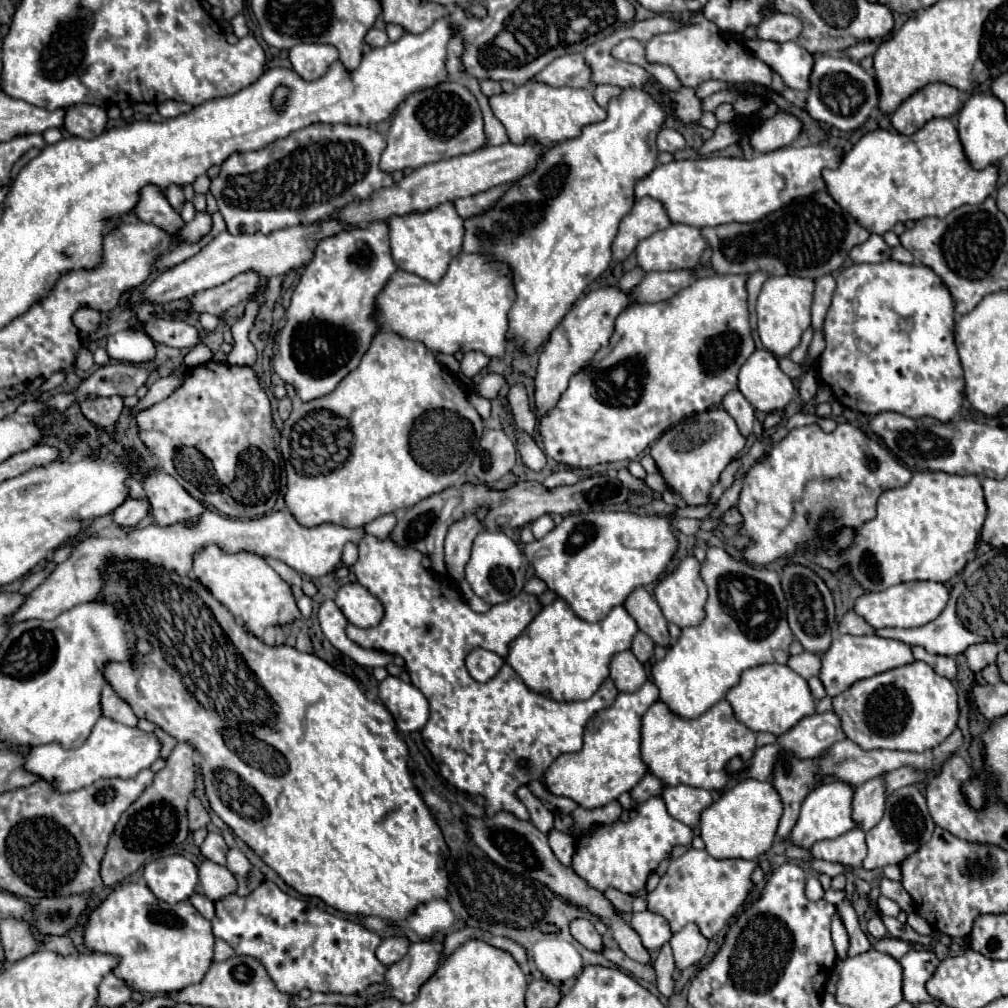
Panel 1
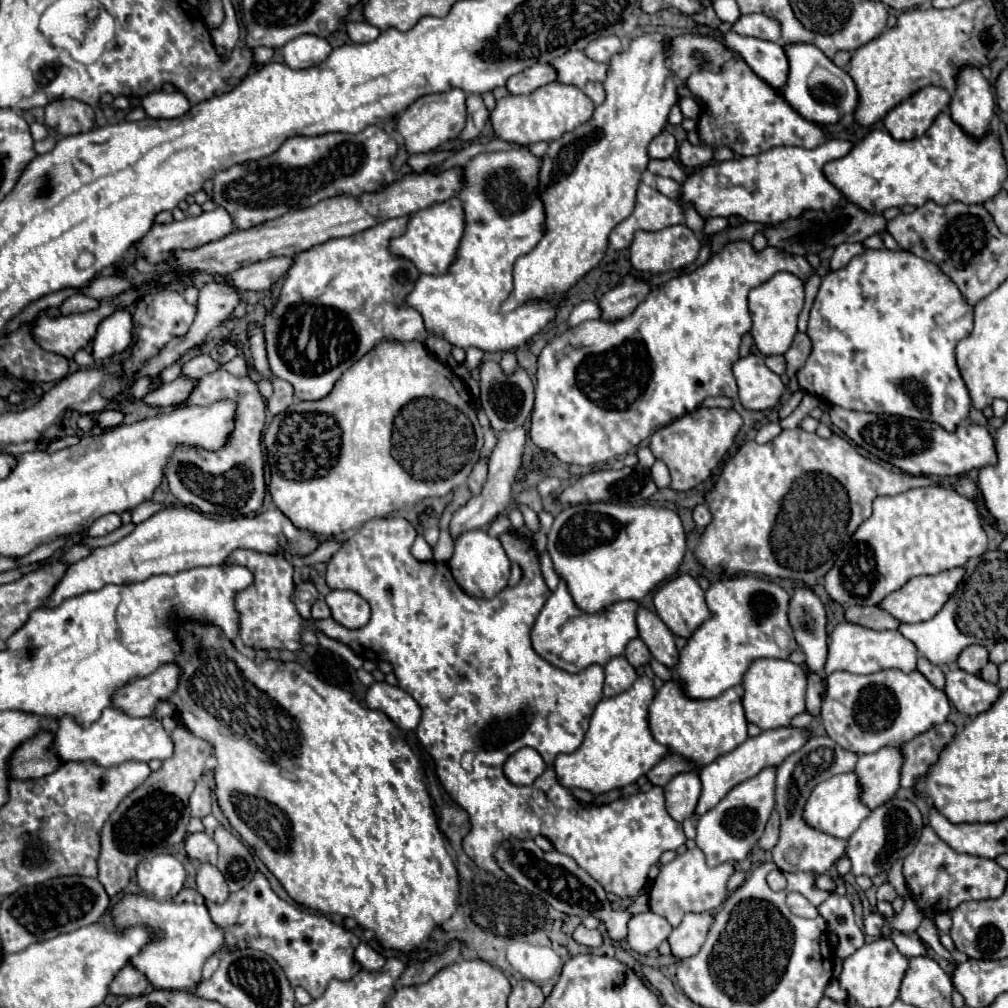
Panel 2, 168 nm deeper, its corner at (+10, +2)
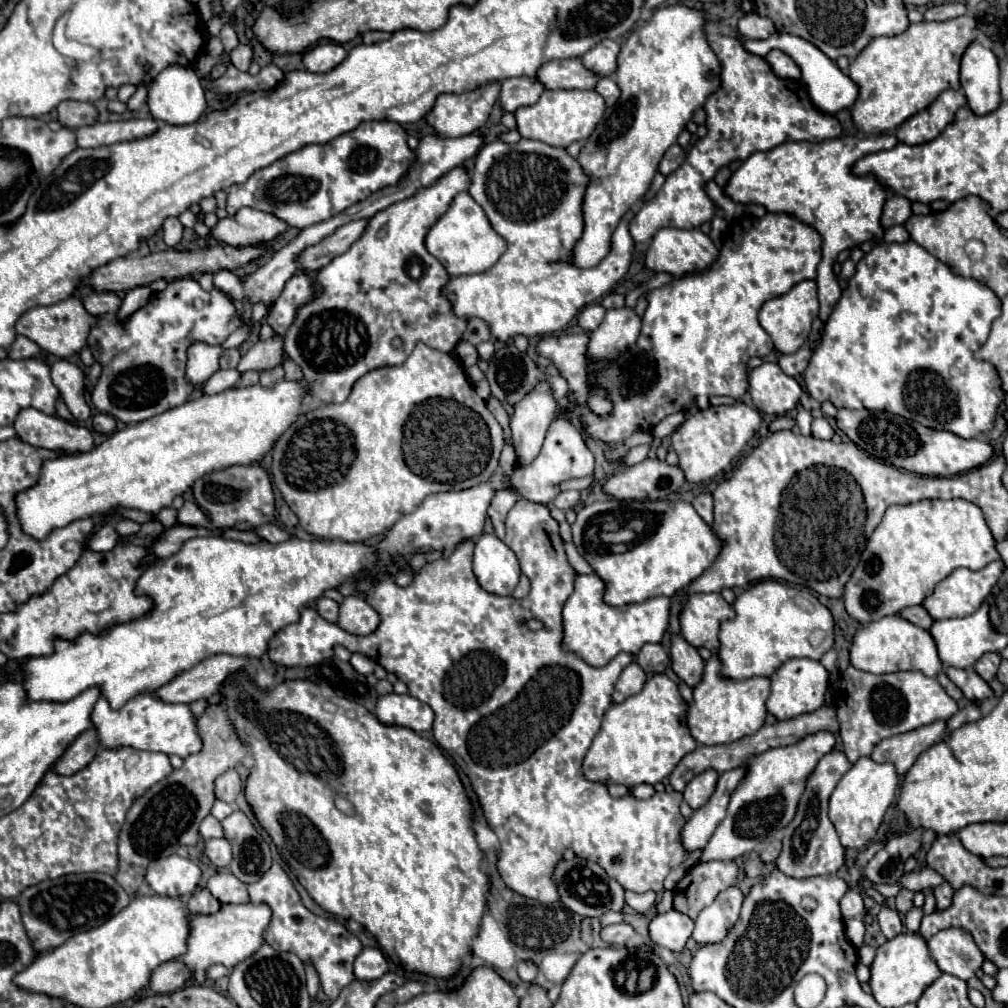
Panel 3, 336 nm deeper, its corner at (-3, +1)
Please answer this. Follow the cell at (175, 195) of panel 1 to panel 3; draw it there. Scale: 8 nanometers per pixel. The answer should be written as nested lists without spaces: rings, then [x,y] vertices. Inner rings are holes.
[[[169,217],[163,223],[163,241],[169,247],[175,247],[181,241],[181,233],[183,233],[183,225],[179,223],[177,217]]]

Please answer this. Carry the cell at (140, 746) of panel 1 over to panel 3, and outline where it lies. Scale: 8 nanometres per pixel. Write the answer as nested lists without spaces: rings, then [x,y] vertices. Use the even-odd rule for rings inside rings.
[[[141,693],[127,701],[119,711],[113,711],[105,699],[99,697],[91,711],[91,723],[97,731],[99,745],[105,749],[141,749],[155,751],[165,755],[179,755],[181,759],[195,755],[201,751],[201,739],[197,737],[195,719],[189,711],[189,705],[183,703],[163,703],[153,697],[153,693]]]

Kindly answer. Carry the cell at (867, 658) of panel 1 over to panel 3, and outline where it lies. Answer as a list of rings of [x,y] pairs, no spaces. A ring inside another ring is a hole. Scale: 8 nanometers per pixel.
[[[897,615],[883,617],[879,621],[871,621],[863,625],[853,635],[849,661],[853,667],[867,673],[875,673],[875,675],[893,673],[893,671],[921,671],[927,677],[935,677],[943,667],[937,657],[937,647],[935,647],[933,637],[925,629],[909,621],[901,621],[901,617]]]

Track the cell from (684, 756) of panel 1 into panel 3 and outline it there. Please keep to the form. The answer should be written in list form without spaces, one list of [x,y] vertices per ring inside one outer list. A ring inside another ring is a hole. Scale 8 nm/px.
[[[713,655],[705,663],[701,681],[693,687],[693,703],[687,705],[683,723],[689,727],[693,739],[701,745],[727,745],[741,737],[755,735],[765,723],[765,699],[769,697],[769,679],[751,677],[745,681],[723,679],[719,675],[719,659]]]

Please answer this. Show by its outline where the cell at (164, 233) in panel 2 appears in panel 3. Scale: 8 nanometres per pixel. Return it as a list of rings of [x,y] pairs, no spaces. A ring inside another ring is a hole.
[[[239,209],[235,215],[227,215],[217,221],[217,225],[211,229],[211,239],[227,245],[253,245],[271,241],[285,229],[287,225],[277,217],[269,217],[269,213]]]

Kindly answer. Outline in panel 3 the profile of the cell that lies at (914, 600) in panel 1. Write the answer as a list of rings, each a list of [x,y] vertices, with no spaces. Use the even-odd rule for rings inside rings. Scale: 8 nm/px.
[[[993,561],[987,567],[979,569],[979,571],[971,571],[971,569],[955,569],[949,577],[945,577],[943,581],[939,581],[935,585],[935,591],[925,597],[925,601],[921,603],[927,613],[933,619],[949,619],[949,617],[965,617],[969,613],[973,613],[973,609],[977,609],[977,605],[981,605],[981,601],[989,595],[989,589],[997,583],[997,577],[1001,575],[1001,569],[1005,569],[1003,561]]]

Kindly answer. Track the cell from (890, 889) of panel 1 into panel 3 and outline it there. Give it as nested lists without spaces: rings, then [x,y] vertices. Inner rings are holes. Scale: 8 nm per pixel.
[[[901,889],[901,891],[897,893],[897,897],[895,897],[895,909],[903,915],[903,913],[907,913],[911,907],[913,907],[913,893],[907,891],[907,889]]]

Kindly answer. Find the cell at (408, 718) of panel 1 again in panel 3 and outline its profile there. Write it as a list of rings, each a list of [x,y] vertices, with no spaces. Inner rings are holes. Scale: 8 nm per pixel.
[[[387,693],[379,697],[375,715],[381,723],[403,725],[417,733],[429,731],[433,727],[433,709],[411,695]]]

